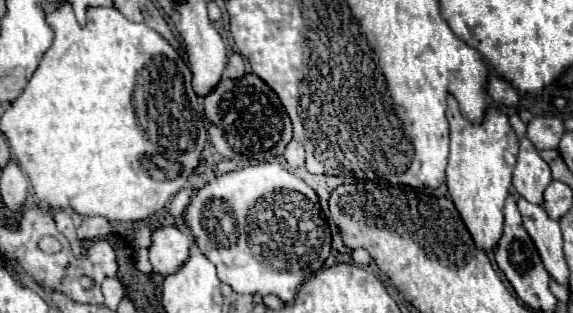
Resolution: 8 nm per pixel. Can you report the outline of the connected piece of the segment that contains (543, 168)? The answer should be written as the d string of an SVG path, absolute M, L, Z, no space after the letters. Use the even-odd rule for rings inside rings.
M510 111L510 123L516 135L520 137L518 163L514 167L512 183L516 191L530 203L544 203L544 189L552 183L550 165L540 157L536 147L526 139L526 125L520 121L516 111Z

